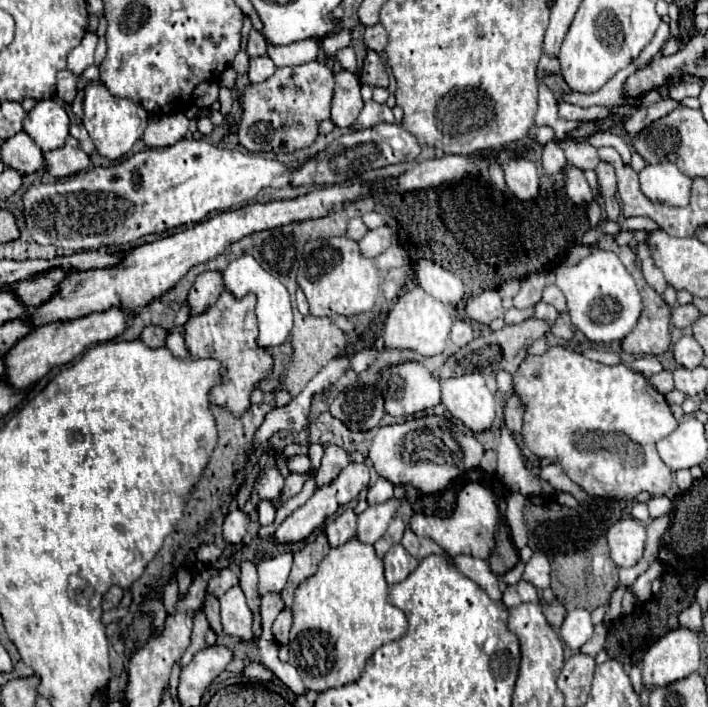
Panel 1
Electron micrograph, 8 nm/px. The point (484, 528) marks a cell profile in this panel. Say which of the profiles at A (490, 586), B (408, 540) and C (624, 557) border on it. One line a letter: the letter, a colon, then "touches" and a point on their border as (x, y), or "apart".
A: touches (469, 555)
B: touches (429, 538)
C: apart

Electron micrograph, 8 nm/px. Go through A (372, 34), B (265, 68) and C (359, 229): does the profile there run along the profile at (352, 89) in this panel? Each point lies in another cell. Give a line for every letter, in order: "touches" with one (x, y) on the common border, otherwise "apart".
A: apart
B: apart
C: apart

